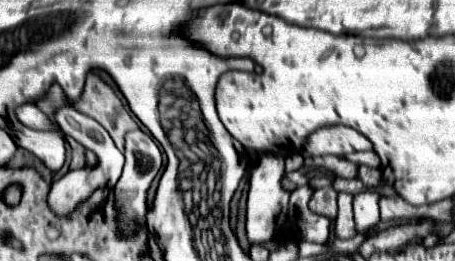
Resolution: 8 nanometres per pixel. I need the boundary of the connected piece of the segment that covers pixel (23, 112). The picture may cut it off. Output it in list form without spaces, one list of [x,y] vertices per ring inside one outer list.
[[[31,102],[23,104],[21,108],[17,108],[17,118],[21,120],[21,124],[25,124],[29,128],[37,128],[37,130],[51,128],[51,122],[47,120],[47,116]]]

